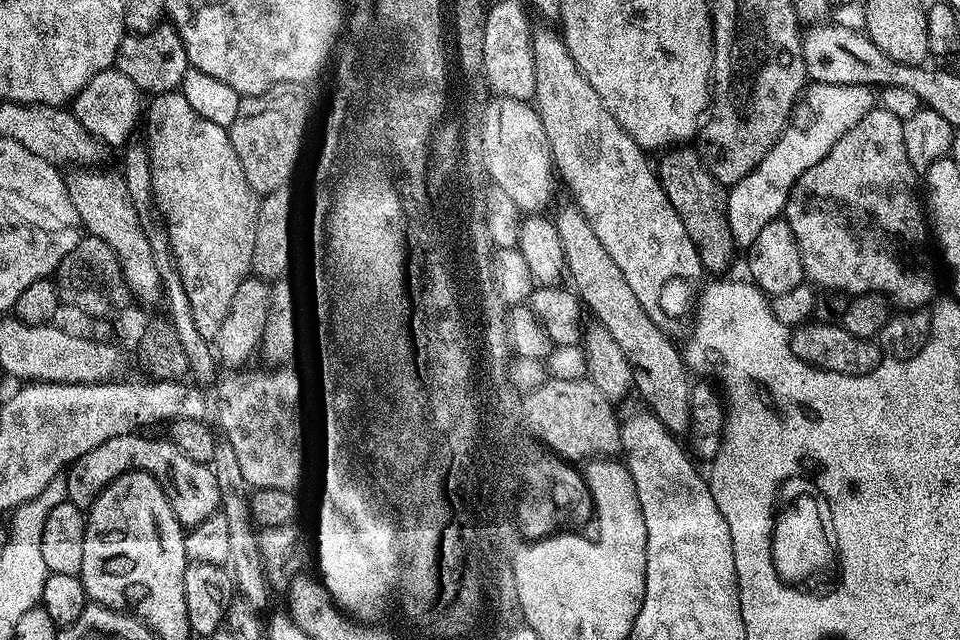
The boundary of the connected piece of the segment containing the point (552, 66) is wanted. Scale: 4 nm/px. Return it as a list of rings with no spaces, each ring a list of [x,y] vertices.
[[[539,35],[533,41],[533,48],[536,58],[534,107],[542,118],[542,126],[546,130],[546,136],[552,147],[552,156],[556,161],[556,168],[561,179],[563,181],[565,179],[570,184],[571,190],[576,194],[574,196],[576,203],[588,215],[588,221],[594,226],[594,234],[598,234],[598,242],[602,242],[602,246],[606,246],[606,254],[610,254],[610,258],[614,258],[614,262],[618,265],[618,270],[622,270],[626,283],[630,285],[630,290],[634,290],[638,302],[642,302],[642,310],[646,310],[646,314],[650,314],[650,318],[654,318],[656,325],[665,330],[673,330],[672,328],[678,327],[683,320],[691,321],[694,316],[694,309],[701,299],[702,289],[706,284],[706,280],[703,280],[706,273],[690,234],[686,234],[686,226],[682,226],[682,218],[678,218],[678,210],[674,210],[674,206],[670,206],[670,198],[666,198],[666,190],[662,190],[660,178],[653,161],[652,164],[648,161],[649,153],[641,148],[638,142],[634,142],[634,138],[630,138],[630,134],[626,134],[626,130],[614,118],[614,114],[610,114],[606,102],[602,102],[602,98],[598,98],[598,90],[594,90],[594,86],[590,86],[590,82],[584,77],[582,70],[568,52],[568,45],[564,43],[559,35],[542,37]]]

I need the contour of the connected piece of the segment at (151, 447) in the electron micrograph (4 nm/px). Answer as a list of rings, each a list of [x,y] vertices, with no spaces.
[[[122,434],[118,438],[110,438],[110,442],[102,442],[102,446],[94,446],[94,450],[90,450],[86,454],[82,454],[82,458],[78,458],[73,464],[69,464],[66,469],[66,477],[68,476],[68,496],[67,503],[78,506],[81,510],[87,510],[92,507],[92,503],[98,498],[98,494],[110,482],[114,482],[123,472],[149,472],[158,482],[158,486],[162,486],[162,490],[166,494],[166,498],[170,502],[170,510],[174,510],[174,514],[178,518],[178,522],[185,529],[192,528],[198,522],[202,522],[210,517],[221,507],[222,489],[216,481],[216,476],[211,472],[208,464],[199,464],[190,458],[186,458],[186,454],[182,454],[182,450],[178,450],[178,446],[174,446],[171,440],[161,438],[155,440],[154,437],[148,436],[152,434]]]

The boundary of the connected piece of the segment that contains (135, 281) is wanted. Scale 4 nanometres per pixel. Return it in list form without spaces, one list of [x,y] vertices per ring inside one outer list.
[[[76,166],[71,169],[72,173],[63,177],[70,202],[74,202],[74,210],[78,210],[78,218],[87,235],[97,236],[106,242],[117,256],[129,293],[135,299],[136,296],[140,300],[152,300],[155,296],[157,299],[160,283],[156,279],[154,254],[150,250],[150,242],[146,242],[146,234],[138,222],[134,206],[128,201],[124,177],[96,167]]]

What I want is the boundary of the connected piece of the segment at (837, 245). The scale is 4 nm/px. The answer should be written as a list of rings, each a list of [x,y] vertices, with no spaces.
[[[872,107],[854,130],[834,142],[830,154],[826,154],[818,166],[810,166],[810,170],[798,178],[788,195],[782,216],[790,230],[794,230],[805,277],[821,289],[847,292],[852,296],[881,292],[889,301],[900,303],[899,307],[904,310],[920,310],[931,305],[937,299],[936,268],[928,249],[930,224],[921,197],[920,200],[916,197],[916,184],[918,188],[917,169],[912,167],[910,158],[906,158],[904,121],[890,114],[886,107]]]

